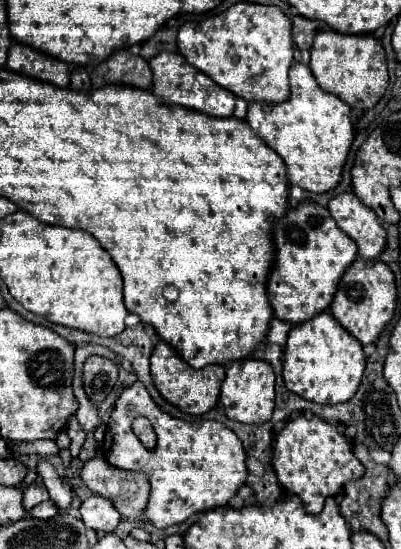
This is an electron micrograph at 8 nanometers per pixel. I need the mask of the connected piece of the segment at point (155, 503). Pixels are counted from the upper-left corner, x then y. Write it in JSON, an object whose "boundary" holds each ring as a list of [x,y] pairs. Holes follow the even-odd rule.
{"boundary":[[[139,382],[125,388],[113,408],[103,440],[103,456],[117,468],[145,472],[149,476],[151,496],[145,516],[157,528],[181,524],[195,512],[225,506],[245,484],[249,474],[245,466],[247,454],[243,444],[227,426],[215,420],[191,424],[169,416],[151,400],[147,388],[143,388]],[[137,416],[149,418],[155,428],[157,446],[153,452],[143,448],[131,430],[131,422]]]}

